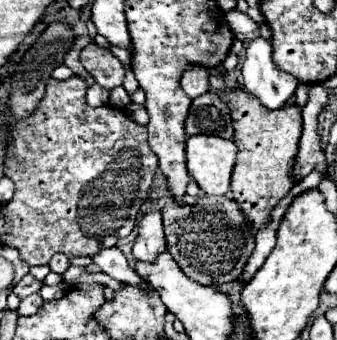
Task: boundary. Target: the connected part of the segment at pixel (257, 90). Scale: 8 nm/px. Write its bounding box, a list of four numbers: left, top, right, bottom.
[242,37,298,109]

